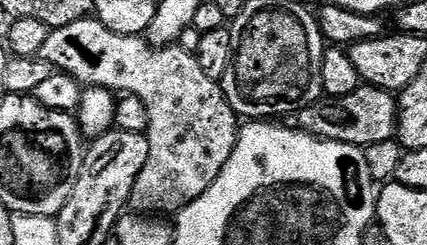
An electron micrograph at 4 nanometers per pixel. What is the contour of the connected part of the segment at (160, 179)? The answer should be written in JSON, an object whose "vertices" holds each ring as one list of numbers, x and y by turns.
{"vertices":[[89,18,70,22,70,26,54,28,40,51,39,59,50,62,58,72,70,74,82,86,107,88,113,94,142,98,146,114,150,114,150,131,147,133,150,158,146,166,142,166,142,174,138,174,138,182,134,182,134,190,128,199,133,212,178,214,190,206,190,202,202,198,202,194,206,194,218,178,222,166,230,162,230,154,234,154,236,138,240,134,241,125,236,111,225,98,223,87,217,81,206,78,195,54,180,47,155,48,144,36,114,34,114,30,106,30,100,20]]}

